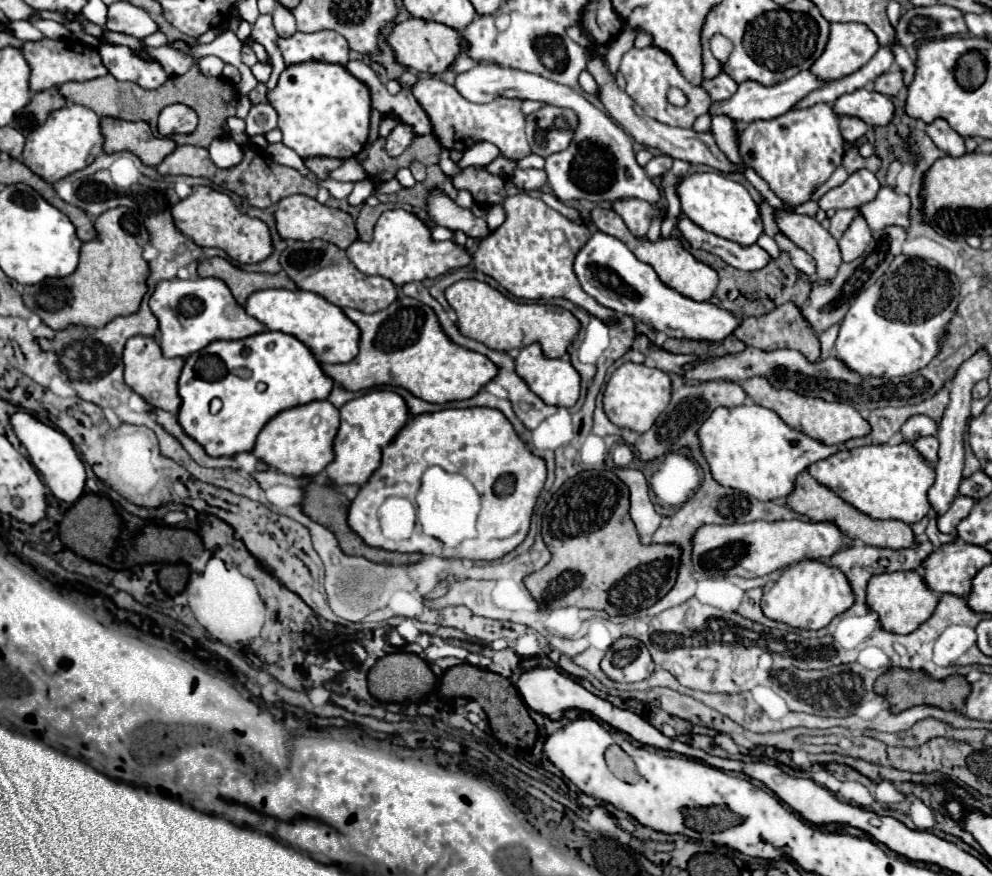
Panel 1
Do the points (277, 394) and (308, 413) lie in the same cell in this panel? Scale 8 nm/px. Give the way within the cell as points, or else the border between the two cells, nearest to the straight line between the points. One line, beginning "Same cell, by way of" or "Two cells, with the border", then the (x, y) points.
Two cells, with the border (253, 451), (259, 432), (261, 432), (265, 424), (273, 416), (276, 416), (283, 410), (295, 408), (295, 406), (329, 399)

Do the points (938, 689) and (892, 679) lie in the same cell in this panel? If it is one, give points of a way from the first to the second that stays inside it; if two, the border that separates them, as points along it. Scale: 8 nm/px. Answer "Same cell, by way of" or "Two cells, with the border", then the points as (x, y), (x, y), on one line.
Same cell, by way of (915, 687)

